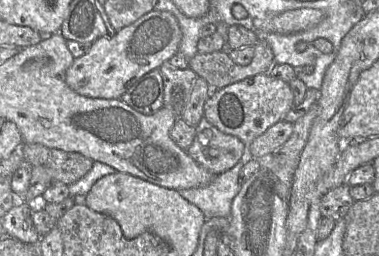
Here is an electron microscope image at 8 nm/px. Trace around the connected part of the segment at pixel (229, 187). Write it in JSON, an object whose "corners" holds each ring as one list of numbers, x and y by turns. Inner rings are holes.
{"corners":[[248,148,241,160,230,170,214,177,212,182,204,187,179,190,179,194,195,205,206,220,214,217,230,217,231,205,240,190,240,171,252,159]]}

